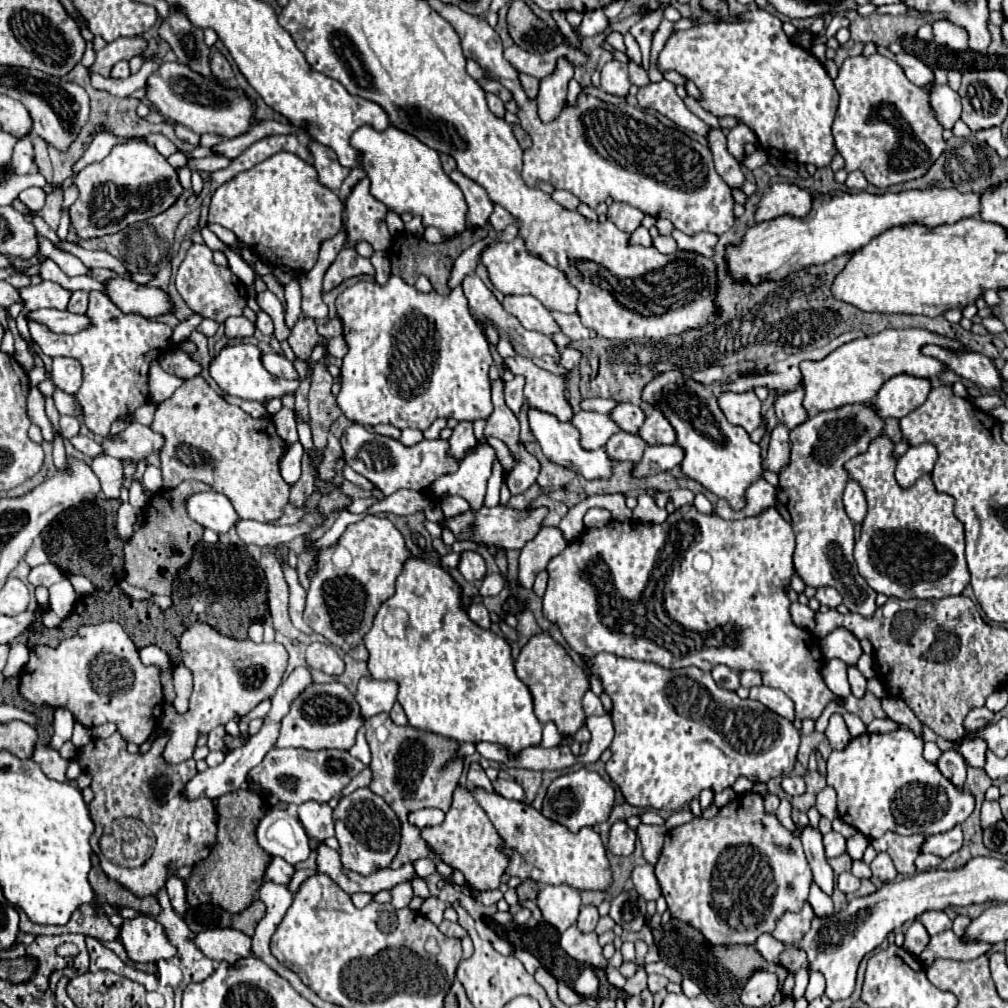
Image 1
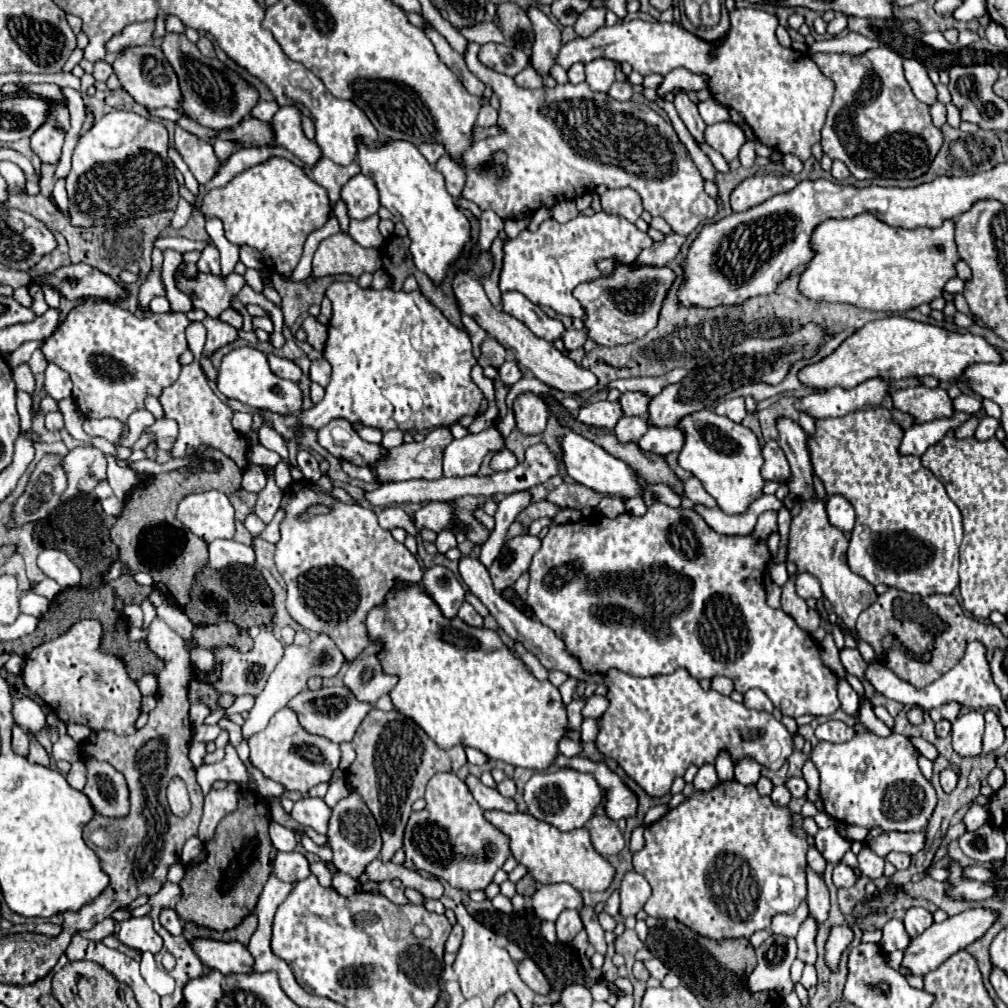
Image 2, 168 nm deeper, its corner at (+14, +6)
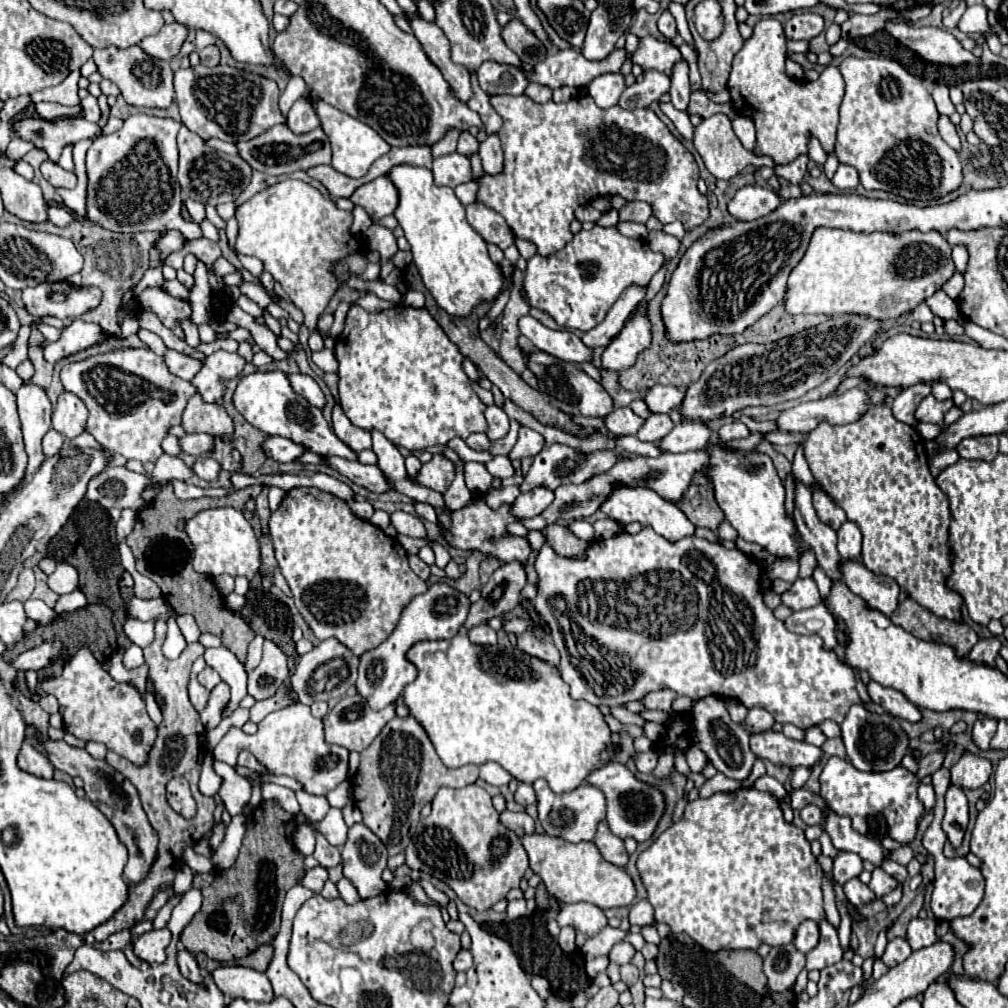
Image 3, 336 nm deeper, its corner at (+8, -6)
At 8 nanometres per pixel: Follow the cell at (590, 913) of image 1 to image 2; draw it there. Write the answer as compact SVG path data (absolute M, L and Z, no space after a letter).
M566 909L556 919L556 937L558 937L560 943L570 943L582 927L584 925L582 925L580 915L572 913L572 909Z

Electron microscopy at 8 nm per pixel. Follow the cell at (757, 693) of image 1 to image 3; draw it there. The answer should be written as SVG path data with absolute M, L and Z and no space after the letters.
M750 709L748 717L746 717L746 729L750 733L754 731L766 731L772 729L774 725L774 717L770 717L770 713L766 713L766 709Z

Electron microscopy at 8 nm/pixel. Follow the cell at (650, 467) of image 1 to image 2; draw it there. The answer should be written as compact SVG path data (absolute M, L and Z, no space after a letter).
M650 427L648 433L638 441L644 451L668 455L678 453L684 447L684 431L680 427Z

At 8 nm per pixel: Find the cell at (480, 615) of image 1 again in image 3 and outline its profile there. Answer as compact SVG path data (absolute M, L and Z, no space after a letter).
M476 625L474 629L468 631L468 637L476 645L494 645L496 643L496 631L490 629L488 625Z

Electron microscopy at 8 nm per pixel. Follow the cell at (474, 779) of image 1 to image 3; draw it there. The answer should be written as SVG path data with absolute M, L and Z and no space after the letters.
M502 811L500 813L502 825L506 825L510 831L514 831L518 837L526 833L534 833L534 819L528 813L512 813L512 811Z

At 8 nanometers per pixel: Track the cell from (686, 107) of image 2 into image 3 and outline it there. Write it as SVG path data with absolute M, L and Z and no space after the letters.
M680 61L676 67L674 67L674 73L672 73L672 87L670 87L670 95L672 95L672 105L680 111L686 111L688 109L688 103L690 103L690 81L688 81L688 63L686 61Z

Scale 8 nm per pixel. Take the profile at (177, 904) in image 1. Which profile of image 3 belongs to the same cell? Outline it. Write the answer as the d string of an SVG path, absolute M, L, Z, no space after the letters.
M180 949L178 951L178 965L180 965L180 971L186 979L194 981L194 983L200 983L202 981L202 975L198 971L198 963L194 959L194 955L188 951L188 949Z

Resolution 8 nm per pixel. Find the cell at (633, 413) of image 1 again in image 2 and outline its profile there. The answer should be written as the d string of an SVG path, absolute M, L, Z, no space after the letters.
M640 391L624 393L622 399L620 399L620 405L622 405L626 415L644 415L644 413L648 413L648 403L650 403L650 397L646 393L640 393Z

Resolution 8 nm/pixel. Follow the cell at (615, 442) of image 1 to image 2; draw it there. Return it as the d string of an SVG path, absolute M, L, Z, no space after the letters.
M648 415L644 417L622 417L614 427L620 441L638 441L648 431Z

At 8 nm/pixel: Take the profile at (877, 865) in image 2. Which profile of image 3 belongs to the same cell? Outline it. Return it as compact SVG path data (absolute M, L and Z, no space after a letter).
M876 867L872 871L872 881L868 883L868 887L876 893L876 897L882 897L882 895L890 893L896 885L898 885L898 881L894 877L890 877L888 873L884 873L884 869L880 869L880 867Z

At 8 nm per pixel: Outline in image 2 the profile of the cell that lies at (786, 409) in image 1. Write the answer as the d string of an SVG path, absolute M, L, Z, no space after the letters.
M786 417L778 419L778 433L780 433L780 447L788 457L792 469L792 481L788 485L790 493L794 493L802 503L816 499L814 497L814 471L812 461L808 455L806 433L796 421Z

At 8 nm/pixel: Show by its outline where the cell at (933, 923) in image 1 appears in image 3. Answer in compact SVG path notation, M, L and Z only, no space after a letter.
M912 919L910 925L908 925L908 943L910 947L916 951L916 949L922 949L922 947L930 947L932 943L938 941L936 933L936 921L934 919Z

